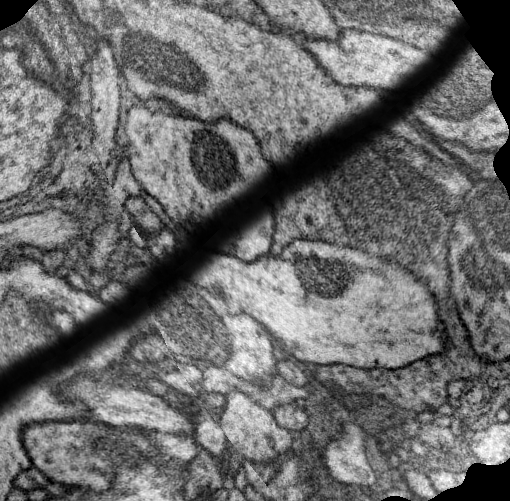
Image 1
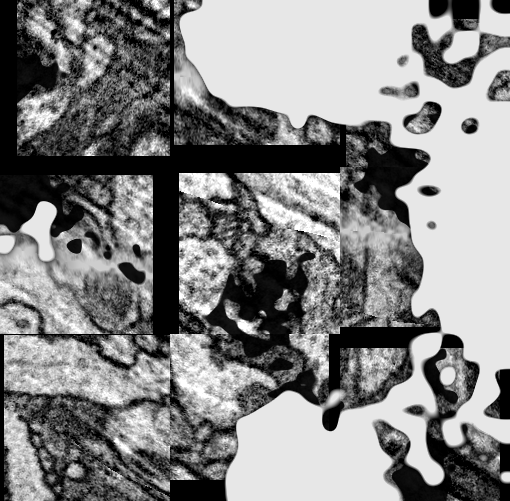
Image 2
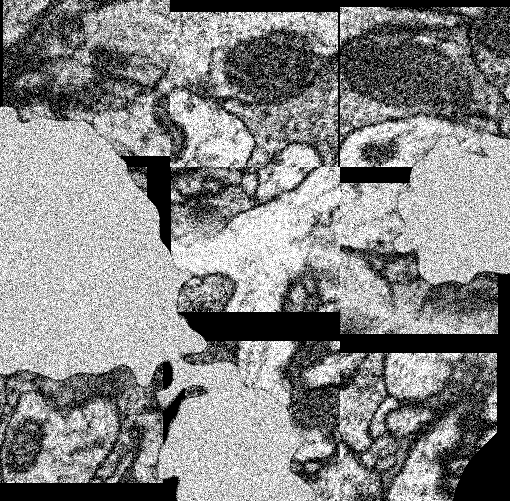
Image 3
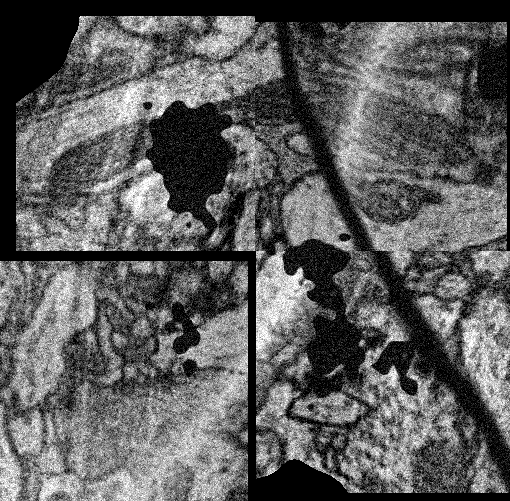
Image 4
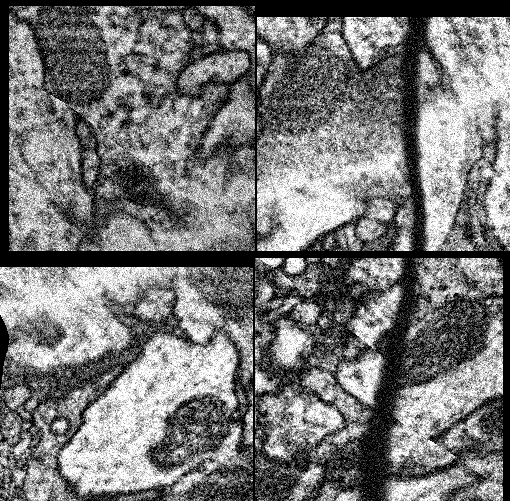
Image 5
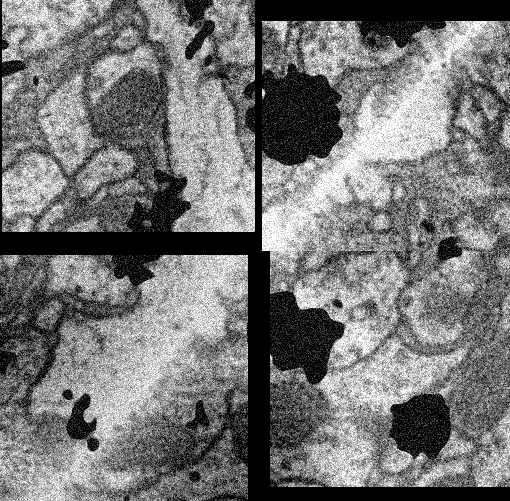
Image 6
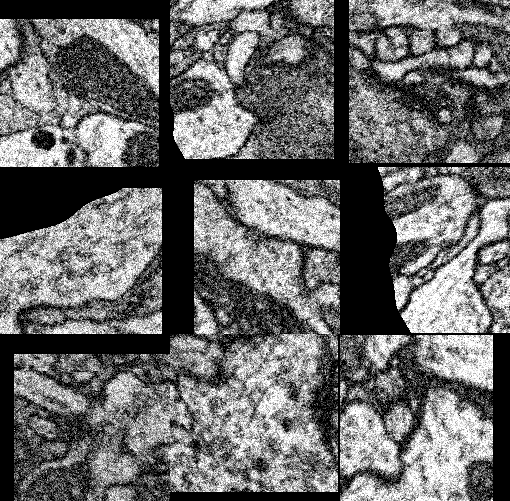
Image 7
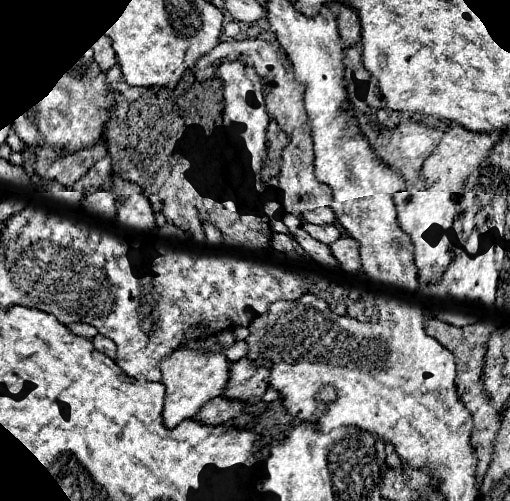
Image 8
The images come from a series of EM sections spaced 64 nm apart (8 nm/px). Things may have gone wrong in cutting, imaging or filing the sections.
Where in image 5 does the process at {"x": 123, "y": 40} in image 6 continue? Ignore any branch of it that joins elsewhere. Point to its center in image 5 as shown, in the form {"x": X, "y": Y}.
{"x": 210, "y": 31}

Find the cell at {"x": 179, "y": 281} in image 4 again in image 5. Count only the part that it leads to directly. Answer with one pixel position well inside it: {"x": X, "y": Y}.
{"x": 347, "y": 240}

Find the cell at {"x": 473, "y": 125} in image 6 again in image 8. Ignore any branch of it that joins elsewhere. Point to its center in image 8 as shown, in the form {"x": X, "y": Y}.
{"x": 245, "y": 9}

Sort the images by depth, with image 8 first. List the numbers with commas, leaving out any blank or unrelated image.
8, 7, 5, 4, 1, 3, 2, 6

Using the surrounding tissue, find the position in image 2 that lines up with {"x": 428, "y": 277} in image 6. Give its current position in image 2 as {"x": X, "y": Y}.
{"x": 61, "y": 26}

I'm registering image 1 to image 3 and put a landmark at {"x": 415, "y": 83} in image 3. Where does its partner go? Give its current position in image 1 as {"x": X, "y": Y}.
{"x": 387, "y": 217}

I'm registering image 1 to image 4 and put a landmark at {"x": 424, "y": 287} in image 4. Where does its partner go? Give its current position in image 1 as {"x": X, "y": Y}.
{"x": 265, "y": 394}

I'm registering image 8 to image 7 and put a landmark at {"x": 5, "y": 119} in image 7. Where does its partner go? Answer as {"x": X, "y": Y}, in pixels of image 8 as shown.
{"x": 410, "y": 149}

